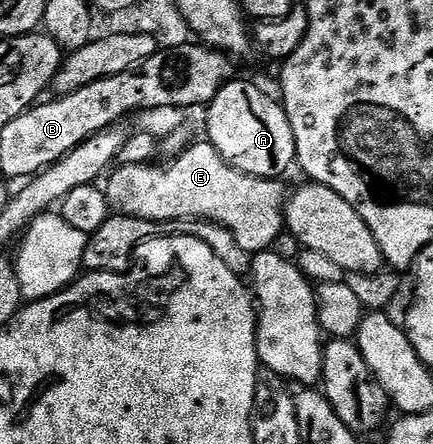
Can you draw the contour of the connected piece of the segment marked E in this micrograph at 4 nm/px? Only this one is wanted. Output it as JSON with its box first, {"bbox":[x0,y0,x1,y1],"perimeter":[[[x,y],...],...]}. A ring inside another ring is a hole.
{"bbox":[103,142,287,254],"perimeter":[[[208,142],[190,143],[181,155],[165,162],[169,164],[157,163],[117,166],[108,173],[103,191],[110,209],[116,215],[144,220],[210,220],[231,230],[239,246],[243,246],[243,250],[247,250],[250,254],[272,249],[275,238],[279,238],[279,234],[285,228],[287,188],[285,192],[280,179],[268,180],[240,172],[238,168],[226,162],[219,154],[219,150],[215,150],[215,146]]]}

